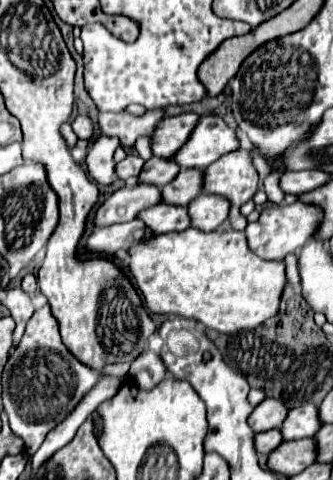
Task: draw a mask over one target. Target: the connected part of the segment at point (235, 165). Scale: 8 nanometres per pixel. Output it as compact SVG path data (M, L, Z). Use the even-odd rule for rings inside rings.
M242 147L222 155L216 163L204 169L202 191L230 199L228 225L236 231L242 231L248 223L246 217L240 213L240 205L252 199L256 189L258 189L258 173L252 165L250 151Z

